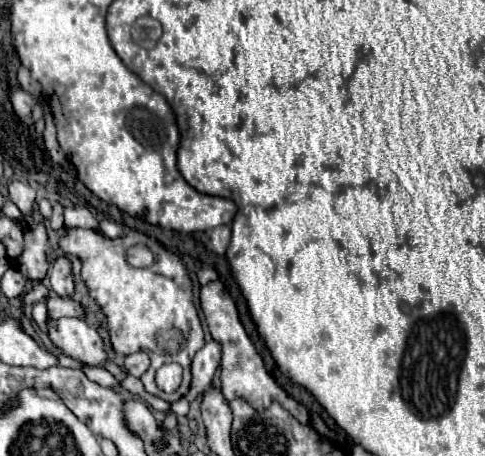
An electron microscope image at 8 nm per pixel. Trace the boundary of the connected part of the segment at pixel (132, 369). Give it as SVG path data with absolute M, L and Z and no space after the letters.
M143 351L133 353L133 355L127 355L123 367L125 367L125 371L127 371L129 375L141 377L141 375L147 371L147 367L149 367L149 357L147 357Z

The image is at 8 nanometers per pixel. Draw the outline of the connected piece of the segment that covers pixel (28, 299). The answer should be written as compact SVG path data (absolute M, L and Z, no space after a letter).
M37 281L31 285L31 291L23 295L23 301L25 303L37 303L37 301L43 301L45 297L47 297L47 287L41 281Z

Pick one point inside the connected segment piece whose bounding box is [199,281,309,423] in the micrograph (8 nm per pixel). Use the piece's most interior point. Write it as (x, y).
(243, 374)

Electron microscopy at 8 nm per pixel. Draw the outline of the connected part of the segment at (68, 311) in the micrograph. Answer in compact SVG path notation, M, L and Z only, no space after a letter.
M48 296L47 309L49 309L49 317L51 319L59 319L59 317L84 318L83 306L75 303L69 297L63 299L63 297L59 296Z

